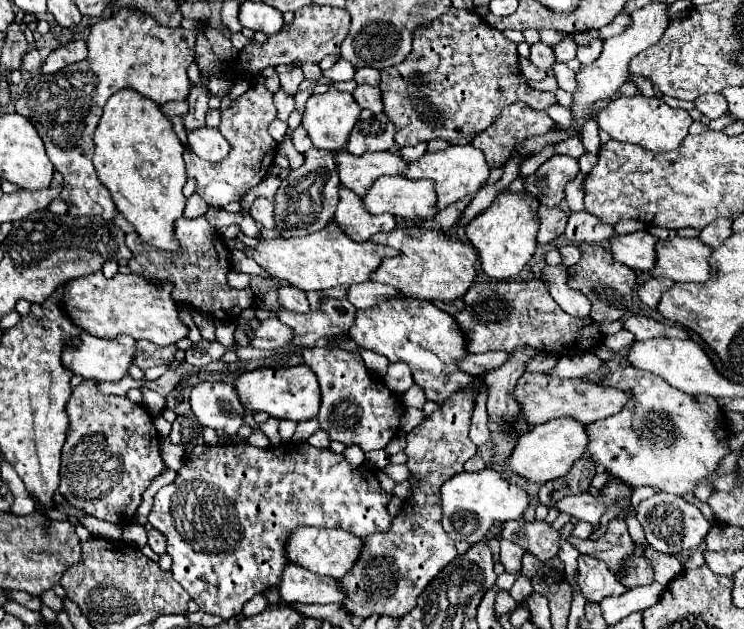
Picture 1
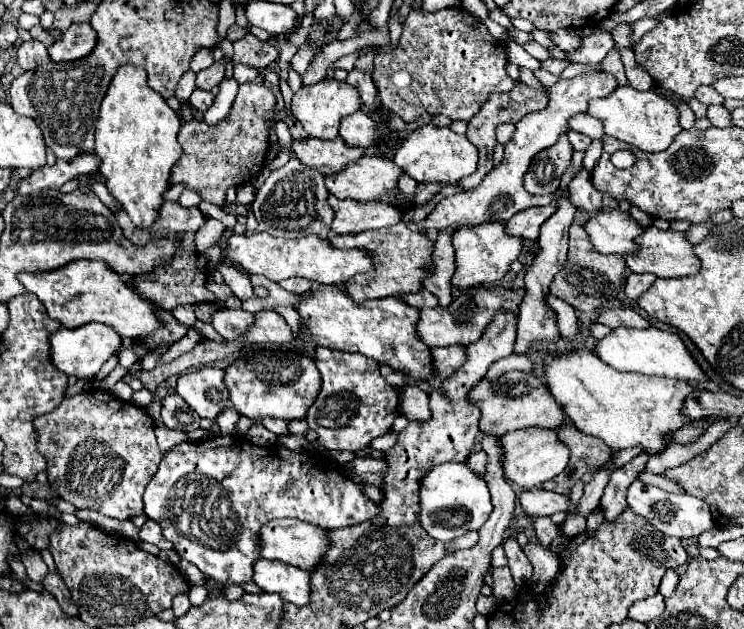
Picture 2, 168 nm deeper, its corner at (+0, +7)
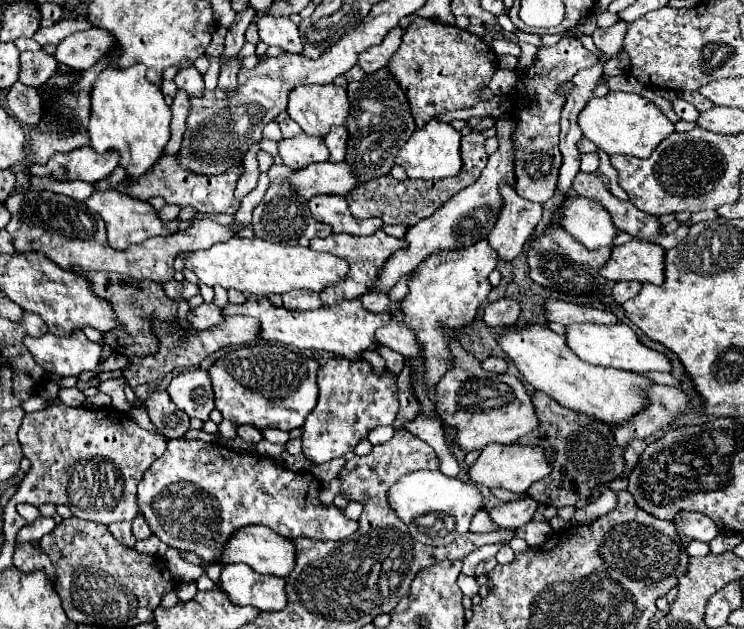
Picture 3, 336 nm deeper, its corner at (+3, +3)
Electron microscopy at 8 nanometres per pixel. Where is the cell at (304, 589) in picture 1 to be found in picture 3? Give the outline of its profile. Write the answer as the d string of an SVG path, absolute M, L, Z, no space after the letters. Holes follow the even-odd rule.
M226 564L222 568L220 590L232 604L252 606L260 612L280 610L286 604L284 578L252 572L244 564Z

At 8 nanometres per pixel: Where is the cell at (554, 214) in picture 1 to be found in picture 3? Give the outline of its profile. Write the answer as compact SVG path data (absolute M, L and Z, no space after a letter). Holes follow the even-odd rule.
M500 182L498 190L504 204L496 226L486 236L486 242L496 250L498 260L510 262L522 252L524 244L530 240L536 224L542 218L542 206L524 200L506 182Z

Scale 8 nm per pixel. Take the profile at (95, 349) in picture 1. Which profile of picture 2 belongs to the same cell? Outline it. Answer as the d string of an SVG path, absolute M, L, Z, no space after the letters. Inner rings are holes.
M99 322L85 324L83 328L59 328L51 336L51 350L53 350L53 364L65 372L67 376L75 376L79 380L91 380L101 366L117 352L121 350L121 338L115 332L115 328Z

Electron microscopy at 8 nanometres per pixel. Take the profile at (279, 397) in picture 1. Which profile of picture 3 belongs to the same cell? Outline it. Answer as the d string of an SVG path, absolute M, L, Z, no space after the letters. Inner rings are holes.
M252 344L230 350L224 358L208 368L212 380L214 404L222 412L224 420L234 424L250 424L260 432L266 428L278 428L290 432L302 428L306 416L318 402L316 372L320 364L312 358L292 352L282 344Z

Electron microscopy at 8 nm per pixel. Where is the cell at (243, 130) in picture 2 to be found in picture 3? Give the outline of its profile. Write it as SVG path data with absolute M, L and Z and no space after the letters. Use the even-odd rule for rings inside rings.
M162 156L140 178L122 180L118 184L118 190L132 198L138 198L138 200L148 200L150 196L162 196L166 200L166 204L176 204L178 208L192 206L200 214L234 214L240 206L240 202L234 198L234 188L236 188L240 174L242 174L242 166L234 166L220 176L198 176L198 174L184 172L176 164L176 156Z

